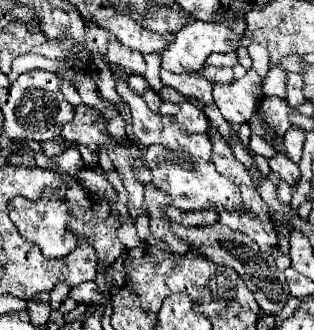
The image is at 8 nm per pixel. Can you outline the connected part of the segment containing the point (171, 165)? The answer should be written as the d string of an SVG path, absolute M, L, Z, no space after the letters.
M152 145L144 147L144 163L152 171L152 185L170 195L172 207L178 207L182 211L202 211L202 209L220 209L220 207L224 207L226 211L240 211L240 207L244 207L236 183L220 175L212 167L212 163L204 159L174 153L170 149L166 151L166 147L162 145Z

